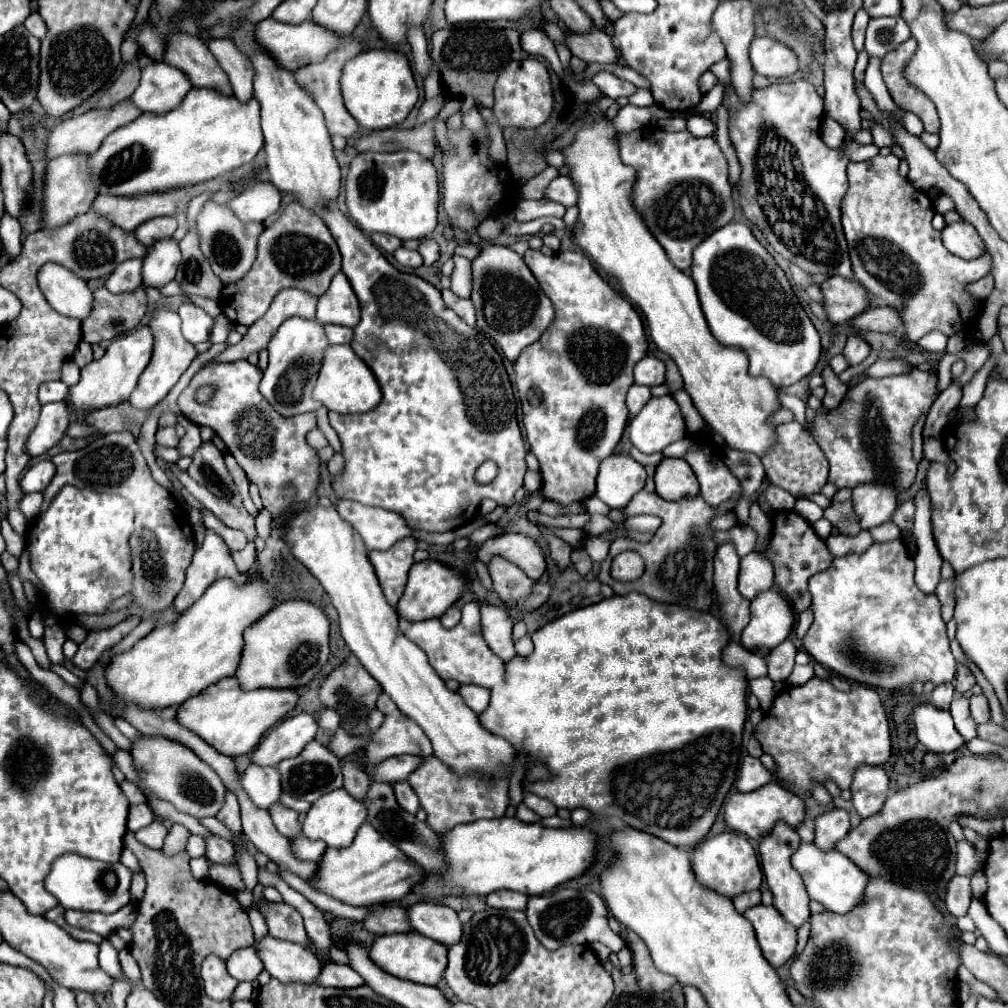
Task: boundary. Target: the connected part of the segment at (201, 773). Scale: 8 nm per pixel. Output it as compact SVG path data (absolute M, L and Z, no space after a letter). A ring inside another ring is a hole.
M140 735L132 741L130 755L134 759L134 771L138 775L138 789L146 799L156 797L172 803L180 813L192 817L214 817L224 805L226 787L212 767L208 767L192 749L186 745L152 735Z

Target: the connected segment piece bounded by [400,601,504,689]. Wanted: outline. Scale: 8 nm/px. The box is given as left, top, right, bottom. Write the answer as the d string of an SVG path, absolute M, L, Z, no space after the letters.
M470 601L464 605L462 611L462 621L454 629L444 629L438 619L434 621L406 621L400 619L400 631L414 641L426 655L434 671L440 675L440 679L456 679L458 683L474 683L486 689L492 689L502 683L502 667L504 661L496 657L488 647L486 641L482 639L482 629L480 629L480 607L482 605L492 605L492 601Z

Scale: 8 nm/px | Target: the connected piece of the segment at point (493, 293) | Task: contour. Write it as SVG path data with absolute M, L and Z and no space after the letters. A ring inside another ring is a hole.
M486 243L472 261L472 303L478 317L476 327L492 337L510 361L516 361L524 347L538 341L554 317L552 301L544 295L524 259L496 243Z

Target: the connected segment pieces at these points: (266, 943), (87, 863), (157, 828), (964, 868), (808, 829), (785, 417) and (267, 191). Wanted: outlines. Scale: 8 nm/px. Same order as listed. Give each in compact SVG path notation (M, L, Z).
M262 937L256 939L252 945L258 953L258 957L262 959L266 971L280 979L282 983L290 983L290 981L300 981L300 983L314 983L318 973L320 973L320 961L318 957L308 951L306 947L292 943L292 941L284 941L284 939L276 939L276 937Z
M64 853L58 857L46 879L44 887L50 895L54 895L64 909L78 909L78 911L102 911L114 913L116 909L130 903L130 877L132 871L122 863L104 863L96 859L88 859L74 853Z
M154 821L152 825L140 829L134 833L134 837L144 843L146 847L152 847L152 849L162 849L162 843L164 843L164 837L166 837L168 829L166 825L162 825L160 821Z
M958 841L958 859L956 859L956 873L972 877L978 871L976 851L968 841Z
M812 819L802 821L796 831L798 831L798 835L802 837L804 843L812 843L812 837L814 837L814 821L812 821Z
M786 407L776 409L776 413L768 417L768 423L770 423L770 425L774 425L774 427L776 427L776 425L782 425L782 423L788 423L788 421L794 421L794 413L792 413L792 411L788 411Z
M252 185L252 189L244 189L238 197L228 201L228 209L244 223L264 223L272 217L280 207L280 191L268 185Z

